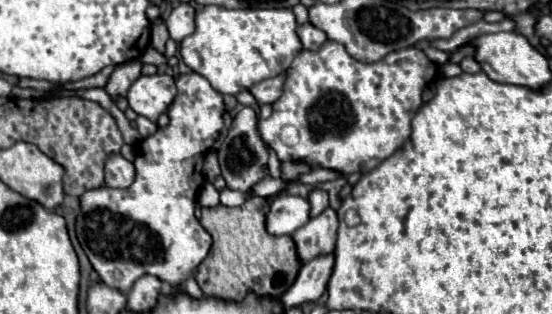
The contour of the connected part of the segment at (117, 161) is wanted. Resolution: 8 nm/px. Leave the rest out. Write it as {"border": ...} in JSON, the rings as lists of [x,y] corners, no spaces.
{"border":[[[110,154],[104,166],[106,186],[128,188],[134,182],[134,166],[122,154]]]}

